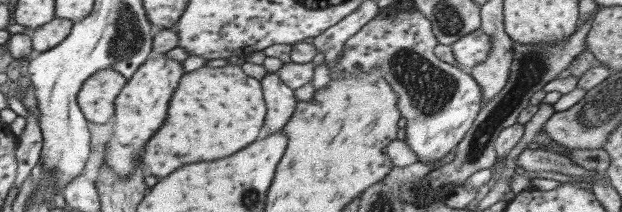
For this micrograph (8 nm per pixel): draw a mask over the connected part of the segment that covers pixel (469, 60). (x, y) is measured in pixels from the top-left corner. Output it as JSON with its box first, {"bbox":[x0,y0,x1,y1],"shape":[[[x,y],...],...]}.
{"bbox":[450,29,490,68],"shape":[[[476,29],[450,45],[455,63],[470,68],[480,64],[490,50],[490,39],[486,33]]]}

